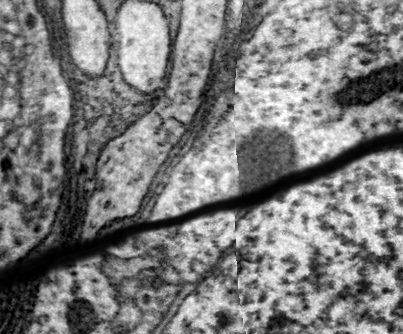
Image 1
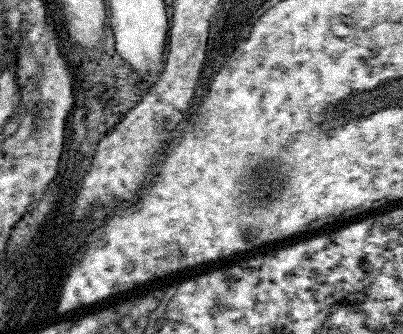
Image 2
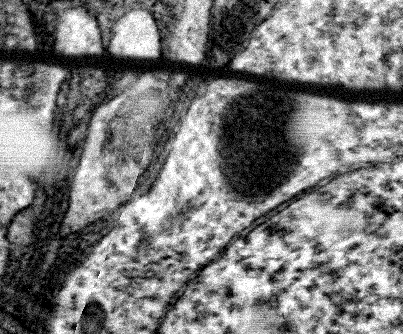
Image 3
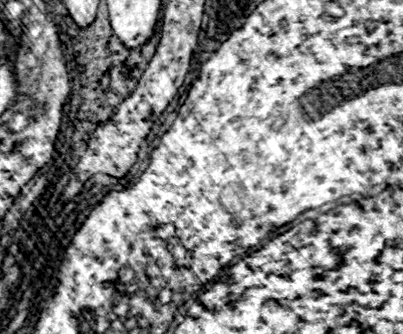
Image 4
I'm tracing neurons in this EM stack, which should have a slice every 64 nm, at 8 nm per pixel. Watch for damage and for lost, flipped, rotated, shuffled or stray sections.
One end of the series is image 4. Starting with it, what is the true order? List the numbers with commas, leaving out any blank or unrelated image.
4, 2, 1, 3

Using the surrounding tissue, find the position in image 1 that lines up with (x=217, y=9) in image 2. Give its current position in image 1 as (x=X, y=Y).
(x=222, y=33)

